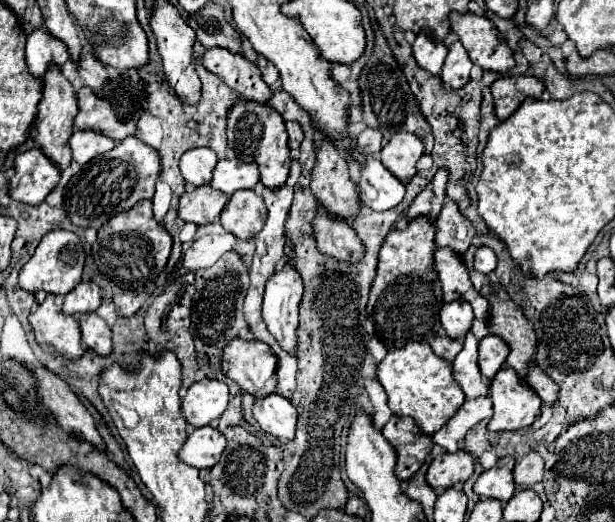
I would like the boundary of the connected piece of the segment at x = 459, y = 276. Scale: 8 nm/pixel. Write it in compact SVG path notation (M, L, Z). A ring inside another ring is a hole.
M437 247L435 249L433 269L439 275L441 289L443 289L443 299L447 303L463 299L463 301L471 303L473 313L475 313L475 317L479 321L487 321L487 317L489 317L489 303L473 289L473 285L469 281L467 267L463 265L463 259L459 255L455 255L451 249Z

